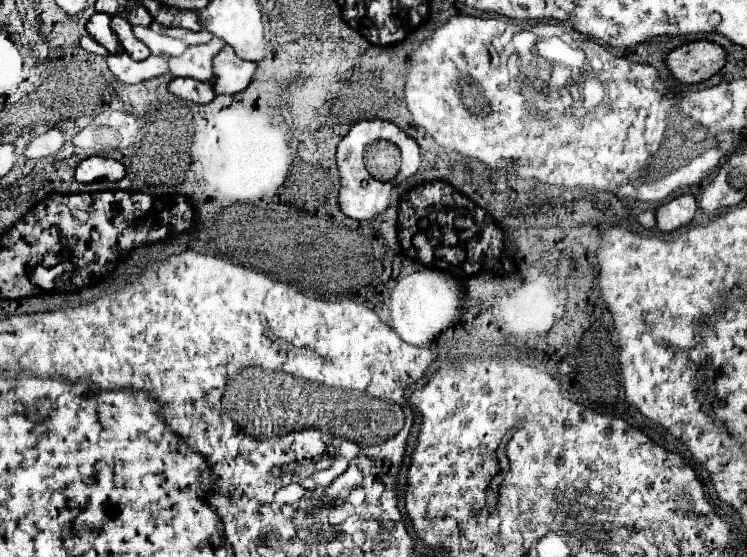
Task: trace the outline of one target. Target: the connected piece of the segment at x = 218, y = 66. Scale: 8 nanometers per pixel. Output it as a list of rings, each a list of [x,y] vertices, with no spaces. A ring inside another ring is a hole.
[[[225,46],[213,62],[213,88],[217,94],[237,94],[243,92],[249,82],[253,80],[253,74],[257,70],[255,62],[247,62],[235,54],[231,46]]]

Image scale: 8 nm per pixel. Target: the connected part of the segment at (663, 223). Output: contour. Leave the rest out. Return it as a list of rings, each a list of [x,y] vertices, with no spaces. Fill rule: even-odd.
[[[679,196],[673,198],[671,202],[665,202],[657,210],[657,228],[661,232],[673,232],[693,220],[697,212],[697,204],[693,196]]]

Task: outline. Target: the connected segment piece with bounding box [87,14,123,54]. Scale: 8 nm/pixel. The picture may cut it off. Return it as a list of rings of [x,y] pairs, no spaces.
[[[93,14],[87,22],[87,32],[109,50],[109,54],[121,54],[123,46],[119,44],[115,32],[111,30],[111,16],[107,14]]]

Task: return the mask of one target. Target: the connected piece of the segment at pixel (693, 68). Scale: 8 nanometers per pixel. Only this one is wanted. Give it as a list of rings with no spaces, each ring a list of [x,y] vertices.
[[[707,40],[687,42],[671,50],[665,56],[665,64],[677,82],[697,84],[725,66],[725,50]]]

